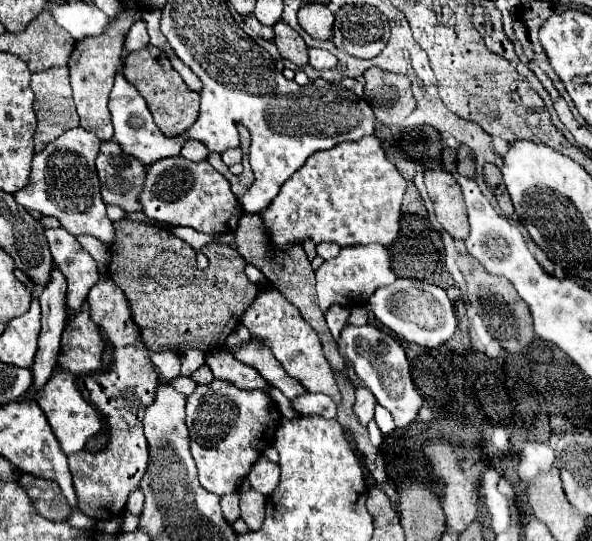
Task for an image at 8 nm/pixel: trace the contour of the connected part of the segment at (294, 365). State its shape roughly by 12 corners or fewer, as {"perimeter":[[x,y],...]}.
{"perimeter":[[273,285],[241,323],[307,391],[341,393],[317,333]]}

